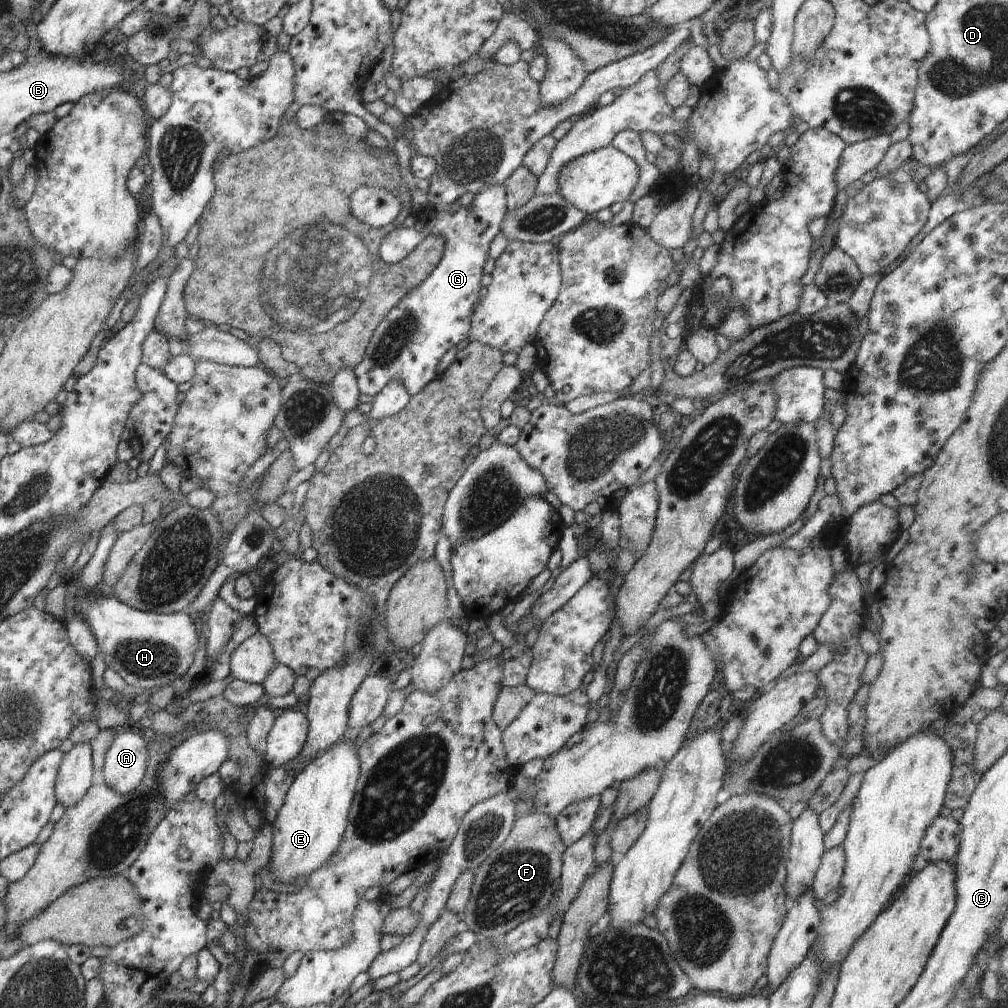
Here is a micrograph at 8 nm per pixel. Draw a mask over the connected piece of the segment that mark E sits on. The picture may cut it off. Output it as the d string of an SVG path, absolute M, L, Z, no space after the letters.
M354 742L332 745L328 752L315 758L296 774L284 804L272 822L273 840L269 871L274 879L292 884L298 876L308 878L338 848L348 824L355 784L359 775L359 756Z

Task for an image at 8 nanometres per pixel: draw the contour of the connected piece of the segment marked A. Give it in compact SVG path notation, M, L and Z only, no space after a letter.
M118 728L115 739L102 751L106 755L102 774L108 788L125 795L142 782L149 762L147 746L143 733Z

